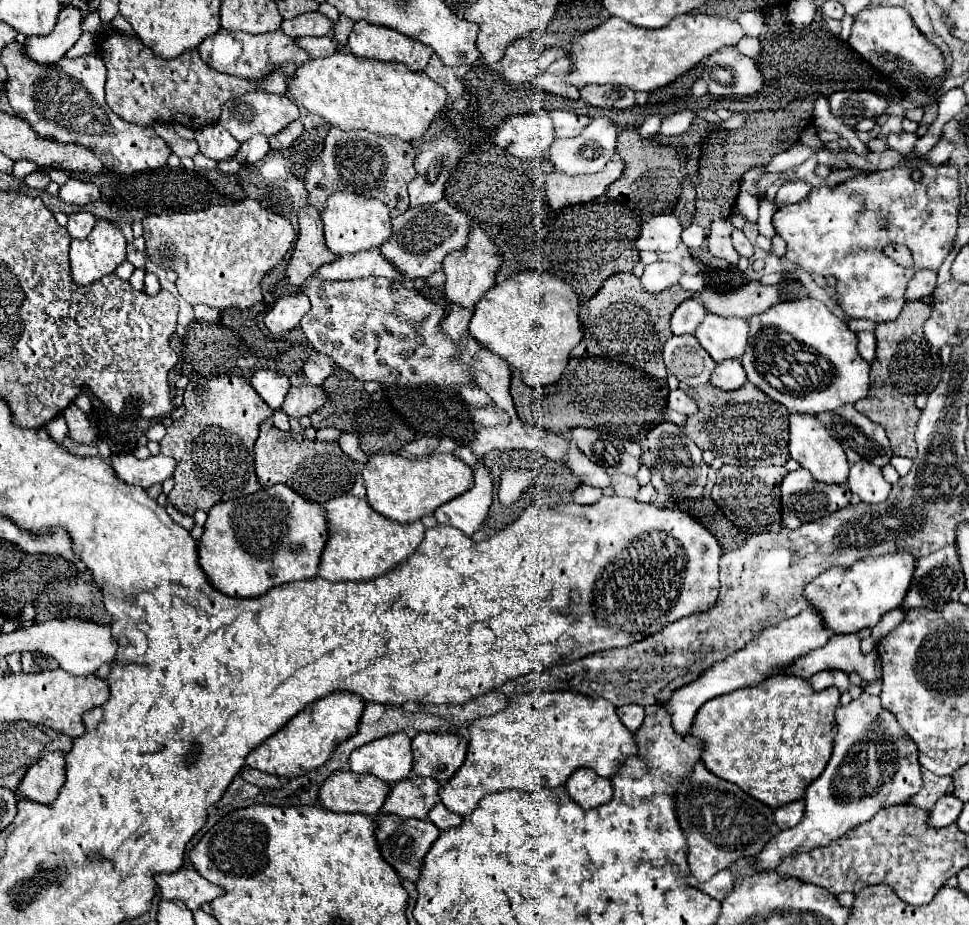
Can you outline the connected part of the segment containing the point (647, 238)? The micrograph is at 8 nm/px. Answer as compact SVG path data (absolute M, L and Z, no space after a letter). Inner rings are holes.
M658 214L642 224L640 236L636 240L638 250L670 252L680 244L680 220L672 214Z

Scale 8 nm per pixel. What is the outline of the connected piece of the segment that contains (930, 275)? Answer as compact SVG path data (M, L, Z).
M918 270L918 274L914 274L914 278L908 282L906 298L920 300L920 298L930 296L936 288L936 274L938 272L934 272L934 270Z

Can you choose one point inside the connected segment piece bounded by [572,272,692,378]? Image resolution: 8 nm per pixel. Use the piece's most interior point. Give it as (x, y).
(624, 319)

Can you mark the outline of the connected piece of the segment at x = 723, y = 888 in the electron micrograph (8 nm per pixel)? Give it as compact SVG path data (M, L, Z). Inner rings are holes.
M722 870L714 878L710 878L710 882L699 883L691 875L688 876L687 882L691 886L702 890L702 892L706 892L708 896L712 896L716 900L722 900L722 898L726 898L730 894L732 884L734 884L734 876L730 874L730 870Z

